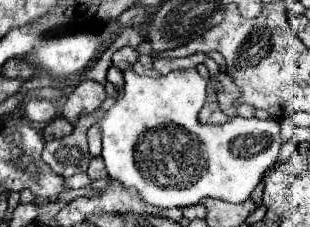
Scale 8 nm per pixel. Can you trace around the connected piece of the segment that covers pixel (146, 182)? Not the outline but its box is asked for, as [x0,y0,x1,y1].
[96,68,282,208]

